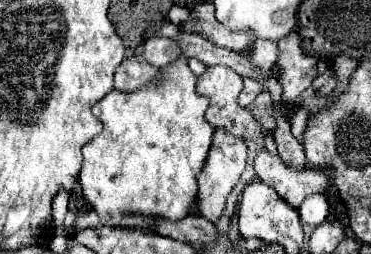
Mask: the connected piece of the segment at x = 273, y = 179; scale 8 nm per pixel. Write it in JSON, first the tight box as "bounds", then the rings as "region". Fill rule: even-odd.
{"bounds":[254,149,330,209],"region":[[[260,149],[254,157],[254,171],[294,209],[298,209],[308,195],[324,193],[330,187],[330,175],[326,171],[312,167],[306,167],[304,171],[290,169],[280,157],[272,157],[266,149]]]}

